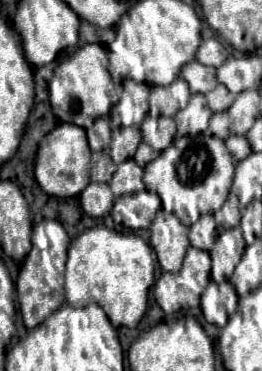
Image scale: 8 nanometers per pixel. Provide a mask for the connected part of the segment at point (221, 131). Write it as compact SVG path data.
M225 111L221 113L213 113L211 117L211 123L209 123L209 131L219 137L219 139L227 139L231 133L229 133L229 117Z

